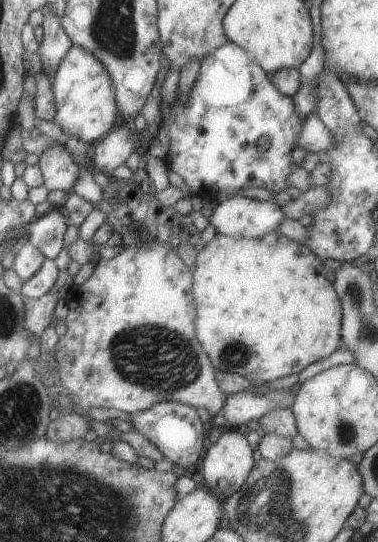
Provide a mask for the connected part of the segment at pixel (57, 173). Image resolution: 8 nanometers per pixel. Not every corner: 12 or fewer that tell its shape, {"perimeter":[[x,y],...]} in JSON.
{"perimeter":[[60,144],[38,157],[43,186],[71,193],[79,168]]}

